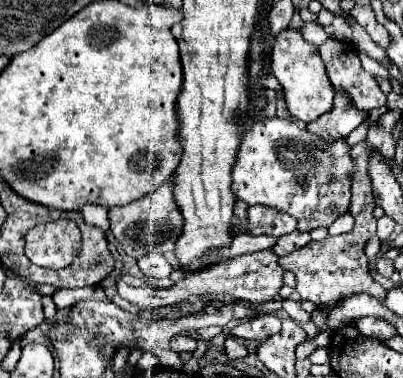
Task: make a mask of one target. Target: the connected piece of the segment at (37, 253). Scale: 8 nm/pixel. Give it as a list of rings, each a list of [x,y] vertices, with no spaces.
[[[71,219],[35,225],[25,235],[25,253],[31,263],[47,269],[67,267],[81,247],[79,227]]]

